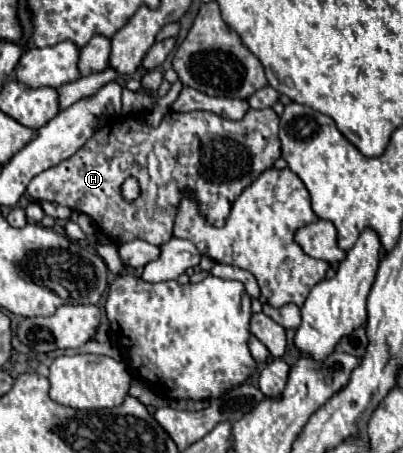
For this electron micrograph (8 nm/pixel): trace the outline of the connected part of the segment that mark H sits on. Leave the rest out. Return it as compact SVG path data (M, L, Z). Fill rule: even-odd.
M270 107L248 109L240 121L222 119L208 111L170 111L162 117L158 127L148 125L144 113L122 115L120 121L112 121L112 127L104 125L94 131L70 159L36 175L28 185L28 195L34 201L54 201L72 211L86 213L116 245L134 239L162 245L172 237L176 207L186 185L196 191L206 219L216 227L224 225L230 205L240 191L280 157L278 121L278 115ZM148 157L154 157L152 163L156 163L160 173L156 193L152 187L152 195L148 195ZM128 177L138 179L142 189L142 195L132 203L122 199L120 193Z

